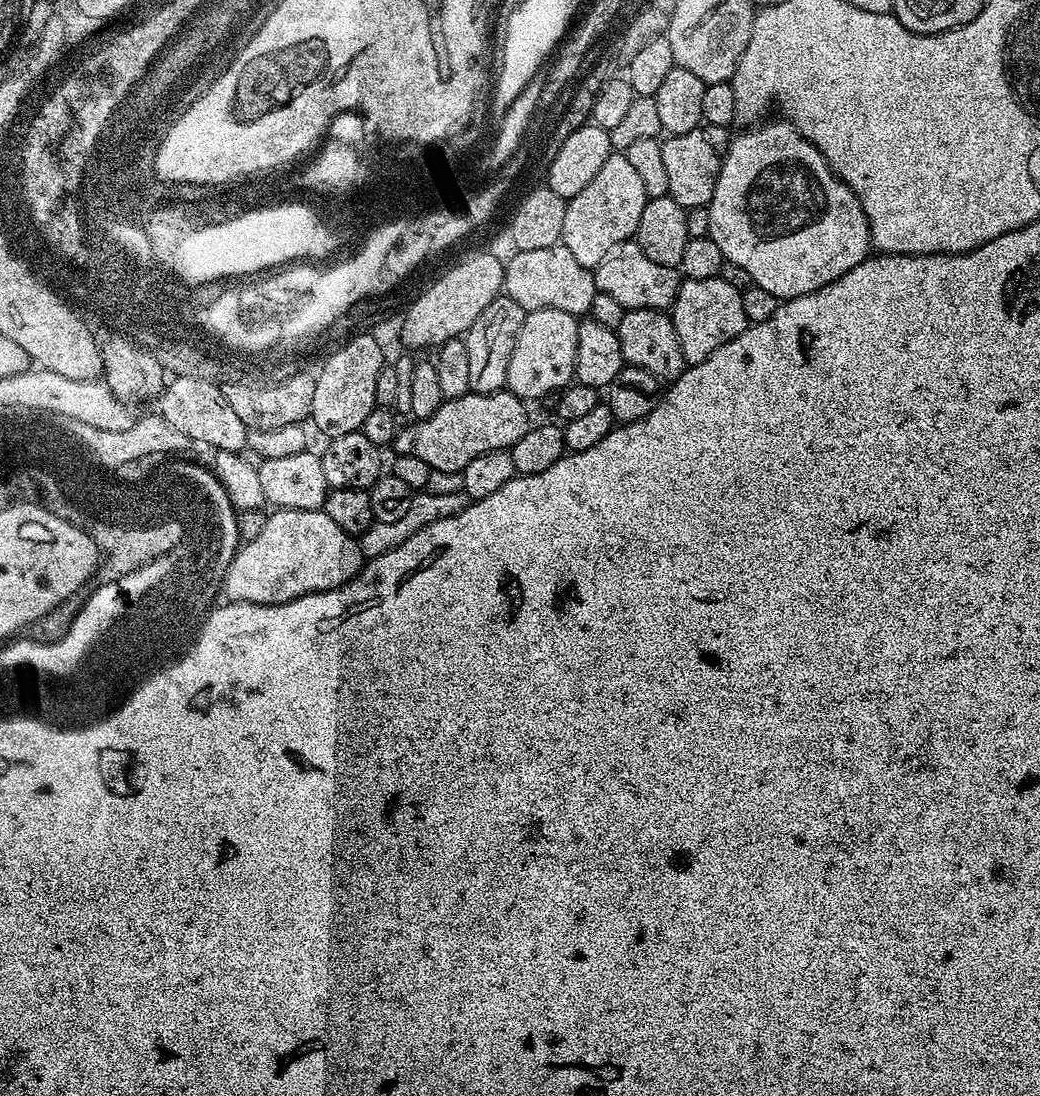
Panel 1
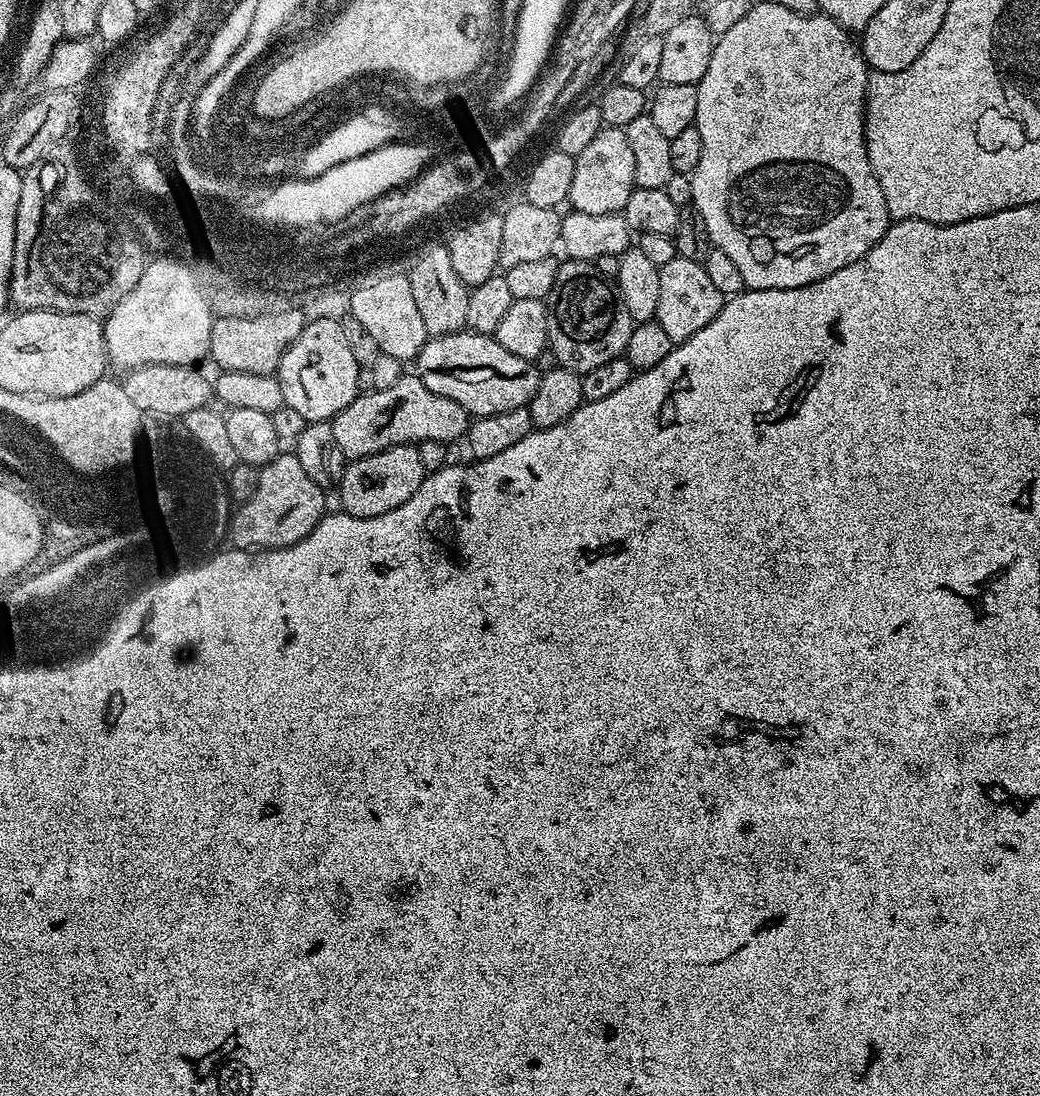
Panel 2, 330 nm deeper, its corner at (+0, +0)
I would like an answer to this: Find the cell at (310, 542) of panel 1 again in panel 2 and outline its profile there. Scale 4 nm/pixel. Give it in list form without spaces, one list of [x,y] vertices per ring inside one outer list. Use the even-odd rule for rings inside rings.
[[[281,454],[263,465],[257,474],[250,498],[231,513],[226,536],[233,549],[267,550],[288,548],[298,543],[325,516],[322,508],[325,489],[308,477],[295,454]]]

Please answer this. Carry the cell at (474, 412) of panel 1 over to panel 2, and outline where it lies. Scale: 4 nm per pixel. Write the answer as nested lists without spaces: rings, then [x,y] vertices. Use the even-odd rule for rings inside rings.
[[[405,374],[394,386],[359,393],[346,410],[332,417],[330,423],[338,450],[349,461],[354,461],[399,444],[415,446],[422,442],[442,442],[451,445],[467,433],[470,417],[454,398],[442,398],[442,394],[434,394],[430,386],[422,383],[419,376]]]

